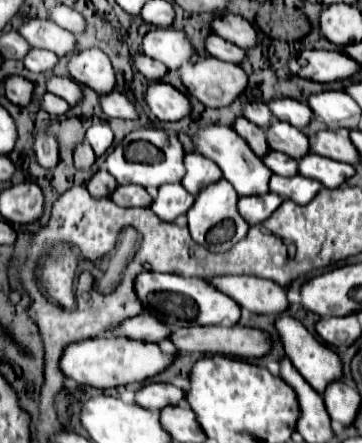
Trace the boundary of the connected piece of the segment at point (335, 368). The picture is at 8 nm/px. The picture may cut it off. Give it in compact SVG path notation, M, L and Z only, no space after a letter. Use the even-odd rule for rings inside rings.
M283 314L283 316L279 316L279 318L275 320L273 326L275 326L275 330L277 330L279 338L281 338L281 344L283 344L283 348L285 348L285 354L289 356L291 364L301 372L301 376L303 376L317 392L323 394L327 382L341 378L341 362L339 362L339 356L337 356L331 348L327 348L323 342L319 342L299 320L295 320L295 318Z

